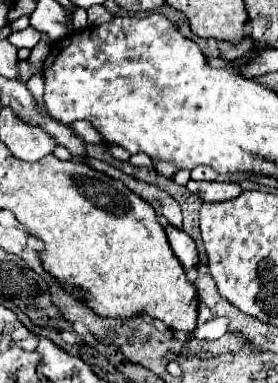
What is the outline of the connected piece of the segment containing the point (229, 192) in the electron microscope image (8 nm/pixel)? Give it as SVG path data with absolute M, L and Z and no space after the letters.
M190 180L190 192L198 194L204 202L224 202L242 194L242 188L236 182L206 182L206 180Z

